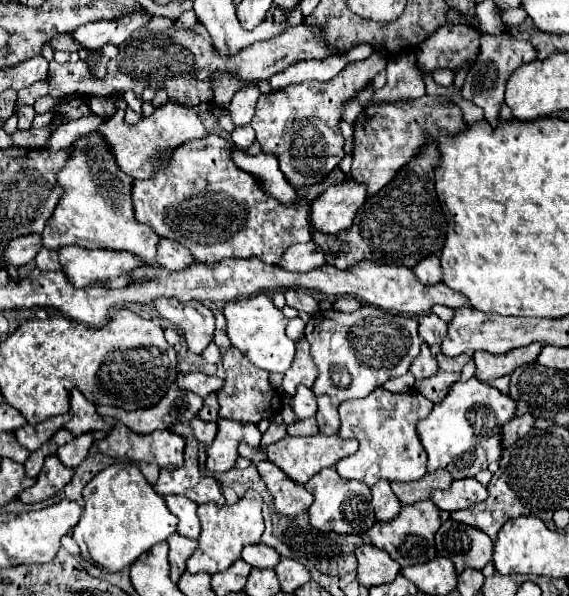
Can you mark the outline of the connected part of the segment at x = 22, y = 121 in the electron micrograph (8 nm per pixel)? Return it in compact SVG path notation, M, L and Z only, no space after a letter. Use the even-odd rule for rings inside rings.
M23 106L23 108L19 108L17 118L19 118L19 130L31 130L31 124L33 124L33 118L35 118L33 106Z

